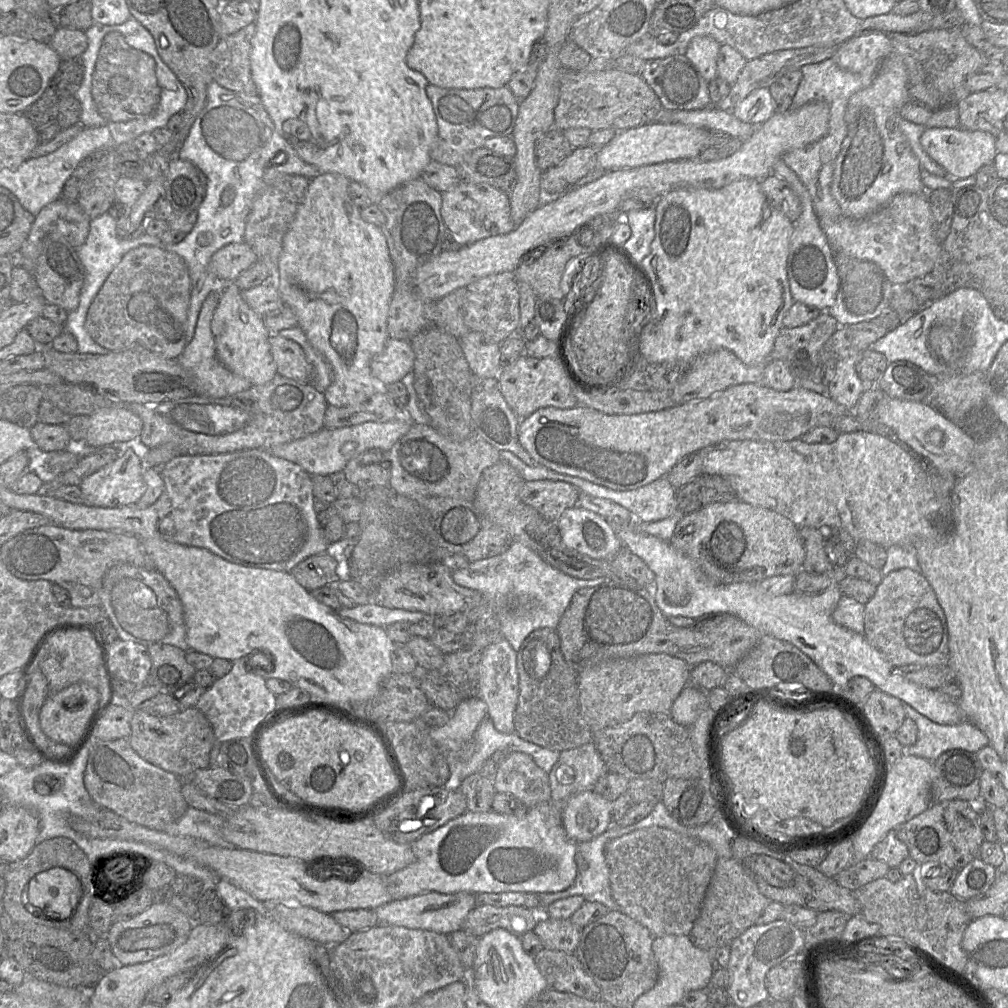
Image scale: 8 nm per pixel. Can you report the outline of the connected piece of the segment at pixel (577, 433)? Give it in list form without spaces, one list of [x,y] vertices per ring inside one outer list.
[[[740,384],[731,386],[723,391],[713,394],[711,397],[704,400],[693,400],[682,405],[675,405],[660,411],[648,412],[635,415],[609,415],[600,411],[588,408],[586,406],[576,406],[571,409],[558,409],[554,407],[545,407],[536,410],[530,416],[522,418],[518,427],[519,442],[528,454],[537,461],[539,465],[555,472],[582,478],[593,484],[601,485],[606,488],[617,491],[635,490],[646,486],[659,478],[667,476],[671,469],[682,459],[688,455],[697,452],[706,447],[712,447],[723,441],[769,441],[769,442],[786,442],[801,438],[805,433],[811,431],[815,427],[831,427],[838,418],[850,413],[844,406],[836,403],[828,395],[820,395],[815,392],[795,386],[793,389],[781,392],[773,390],[762,384]]]

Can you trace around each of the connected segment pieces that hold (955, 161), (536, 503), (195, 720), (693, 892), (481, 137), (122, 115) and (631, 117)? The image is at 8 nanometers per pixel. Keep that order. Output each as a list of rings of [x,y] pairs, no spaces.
[[[925,128],[920,143],[924,151],[946,171],[950,178],[966,178],[975,175],[983,165],[992,163],[997,153],[992,134],[976,130],[957,128]]]
[[[525,481],[521,500],[537,510],[547,521],[557,522],[562,513],[577,506],[581,491],[563,481]]]
[[[194,707],[167,717],[153,716],[146,710],[133,710],[128,741],[141,758],[183,779],[198,769],[210,767],[210,752],[216,738],[205,715]]]
[[[653,826],[609,841],[604,855],[609,868],[611,895],[619,911],[646,927],[654,938],[689,936],[718,860],[707,843]]]
[[[428,83],[426,94],[438,125],[438,135],[429,152],[432,161],[456,167],[472,151],[482,148],[487,138],[511,137],[520,101],[507,85],[500,88],[449,89]]]
[[[108,33],[97,56],[91,93],[99,114],[107,123],[145,119],[154,115],[161,94],[154,59],[130,47],[120,33]]]
[[[614,66],[600,72],[576,72],[576,74],[581,74],[579,80],[569,80],[560,85],[558,103],[554,109],[553,128],[562,132],[570,128],[588,128],[591,131],[603,129],[625,131],[653,123],[663,109],[658,96],[640,75],[627,73]]]

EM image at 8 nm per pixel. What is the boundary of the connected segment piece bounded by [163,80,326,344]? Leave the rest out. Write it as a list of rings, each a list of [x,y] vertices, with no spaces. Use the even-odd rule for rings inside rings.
[[[215,80],[208,85],[206,105],[193,122],[179,152],[179,158],[192,162],[207,177],[206,195],[197,209],[198,216],[194,227],[179,243],[163,243],[166,251],[178,254],[188,267],[191,280],[186,330],[188,344],[194,337],[205,298],[212,291],[218,294],[221,292],[220,281],[209,270],[210,258],[223,246],[244,241],[247,217],[262,189],[285,174],[312,179],[326,173],[321,173],[316,166],[303,161],[289,142],[277,132],[259,95],[249,96],[233,92],[220,86]],[[279,156],[283,156],[282,165],[275,163]],[[207,232],[211,234],[209,244],[198,245],[197,236]]]

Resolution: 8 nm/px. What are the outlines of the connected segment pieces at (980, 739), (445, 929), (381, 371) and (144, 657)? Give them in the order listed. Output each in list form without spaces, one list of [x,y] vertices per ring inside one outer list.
[[[902,702],[902,707],[906,716],[911,718],[918,728],[916,743],[904,747],[906,754],[934,762],[949,750],[963,749],[976,753],[989,745],[988,737],[968,720],[959,724],[942,725],[918,713],[906,702]]]
[[[429,892],[425,894],[393,900],[374,909],[380,925],[402,926],[410,929],[430,930],[449,935],[463,927],[469,912],[476,907],[476,894],[458,892],[443,894]]]
[[[388,338],[384,350],[371,362],[372,375],[382,387],[402,378],[412,371],[415,354],[410,341]]]
[[[118,640],[109,648],[109,666],[116,678],[144,685],[151,669],[146,646],[129,640]]]

